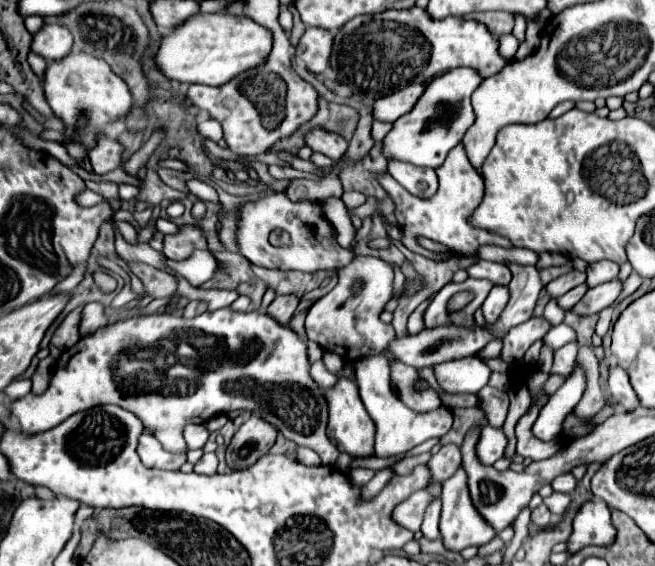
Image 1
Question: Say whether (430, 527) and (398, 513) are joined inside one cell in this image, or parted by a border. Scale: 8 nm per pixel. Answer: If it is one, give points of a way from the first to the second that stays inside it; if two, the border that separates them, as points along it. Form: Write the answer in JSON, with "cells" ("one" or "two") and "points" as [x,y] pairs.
{"cells":"two","points":[[420,531],[420,527],[422,526],[426,509],[431,505],[431,502],[434,501],[434,499],[440,498]]}

